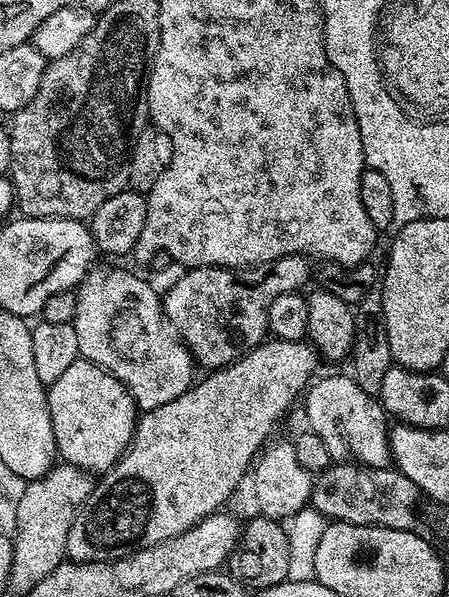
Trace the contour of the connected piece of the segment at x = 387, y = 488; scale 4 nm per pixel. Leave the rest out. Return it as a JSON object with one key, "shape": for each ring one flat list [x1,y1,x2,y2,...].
{"shape":[[336,462,315,477,310,504,332,522,414,532,421,527,415,508,419,500,422,500,422,493,418,486,395,466,375,468,355,462]]}

